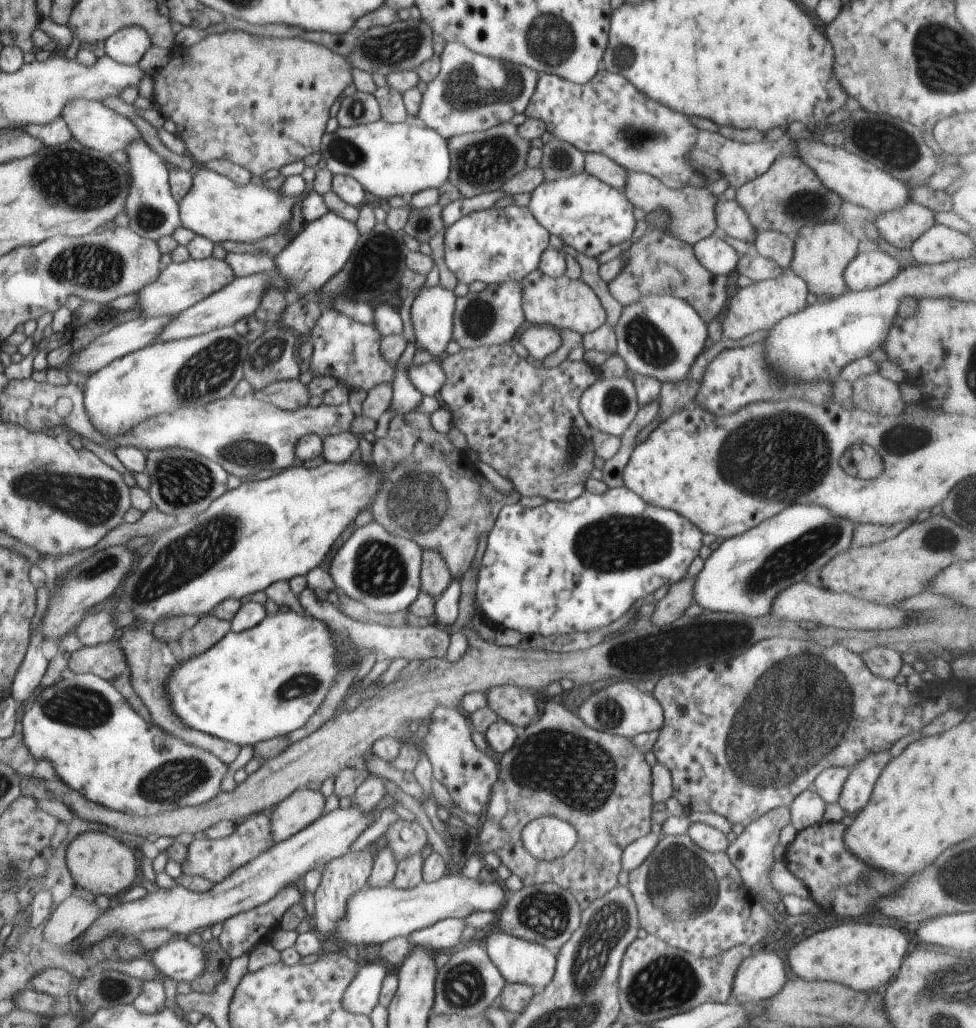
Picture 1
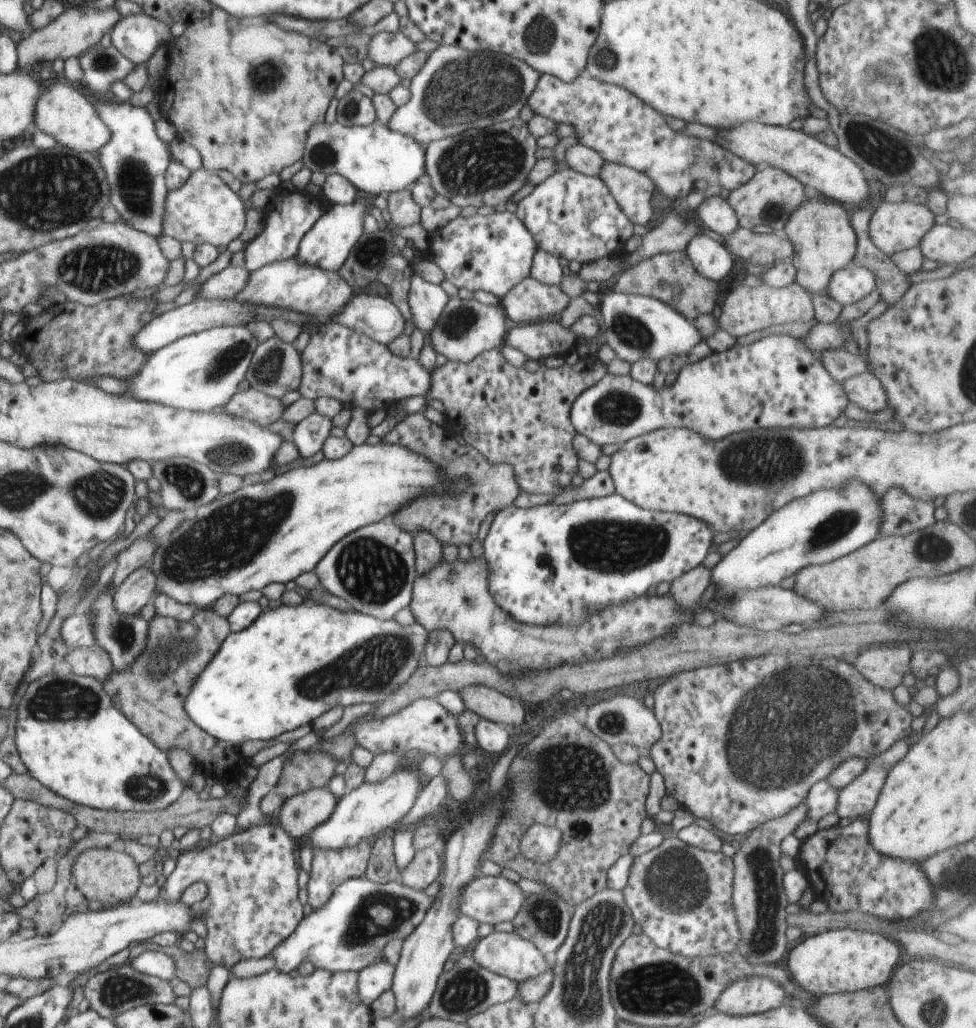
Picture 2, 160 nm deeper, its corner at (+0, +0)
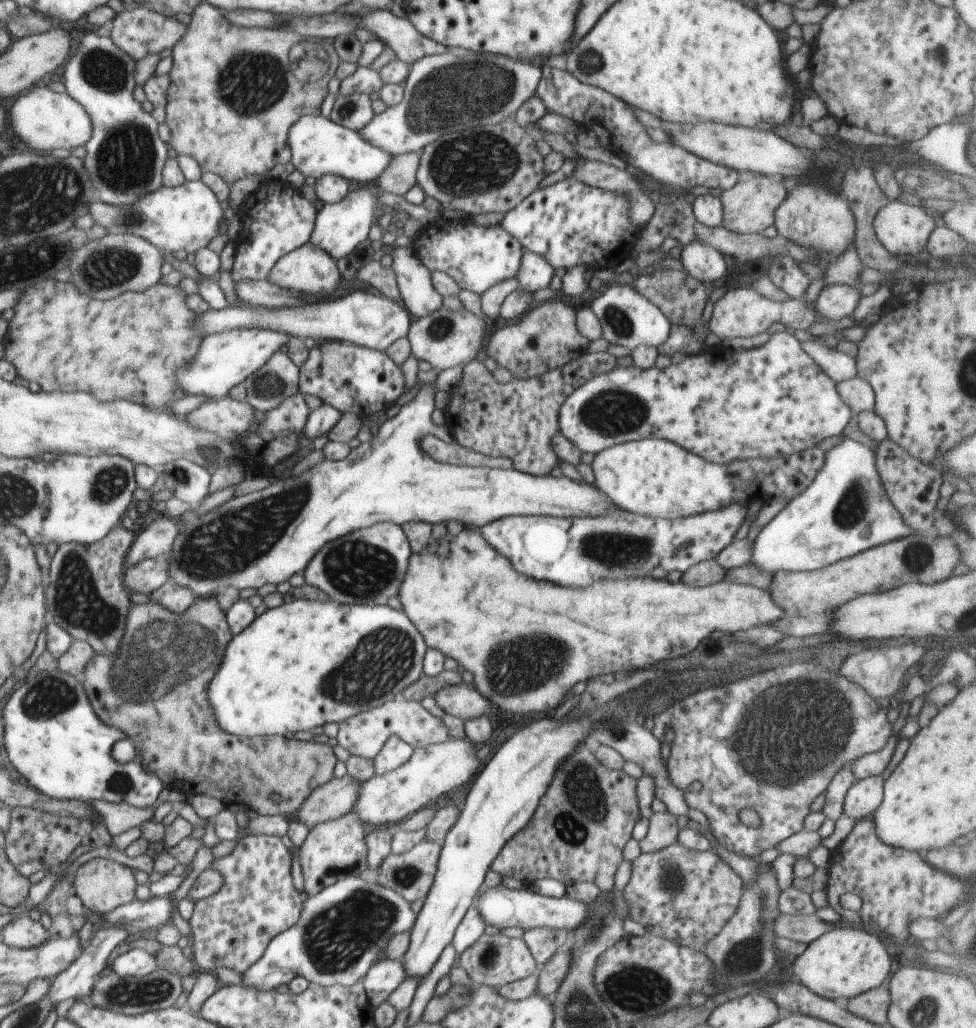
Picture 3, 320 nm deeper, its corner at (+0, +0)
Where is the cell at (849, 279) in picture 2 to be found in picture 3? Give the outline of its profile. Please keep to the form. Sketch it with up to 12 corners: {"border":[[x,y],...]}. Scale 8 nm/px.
{"border":[[834,285],[815,300],[814,310],[836,322],[858,306],[859,286]]}

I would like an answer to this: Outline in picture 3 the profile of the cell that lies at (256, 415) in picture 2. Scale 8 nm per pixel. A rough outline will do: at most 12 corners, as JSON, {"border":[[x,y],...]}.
{"border":[[228,395],[210,399],[185,421],[236,440],[249,433],[253,406]]}

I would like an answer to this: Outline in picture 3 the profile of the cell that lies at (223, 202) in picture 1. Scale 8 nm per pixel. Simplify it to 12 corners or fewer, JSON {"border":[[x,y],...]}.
{"border":[[201,180],[160,187],[129,208],[92,201],[107,235],[194,254],[228,224]]}

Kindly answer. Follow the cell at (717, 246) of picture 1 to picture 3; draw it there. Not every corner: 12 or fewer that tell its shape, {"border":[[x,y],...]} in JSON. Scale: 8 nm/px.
{"border":[[702,241],[684,246],[686,273],[703,284],[726,274],[723,254]]}

